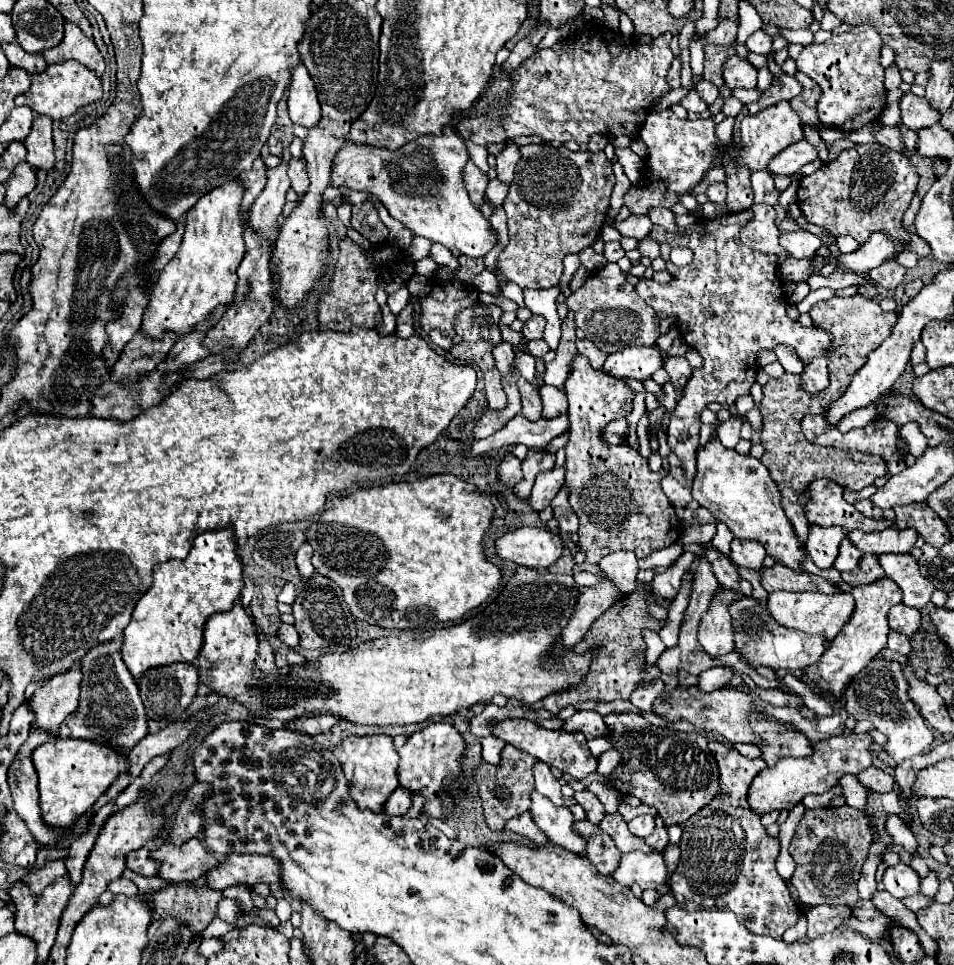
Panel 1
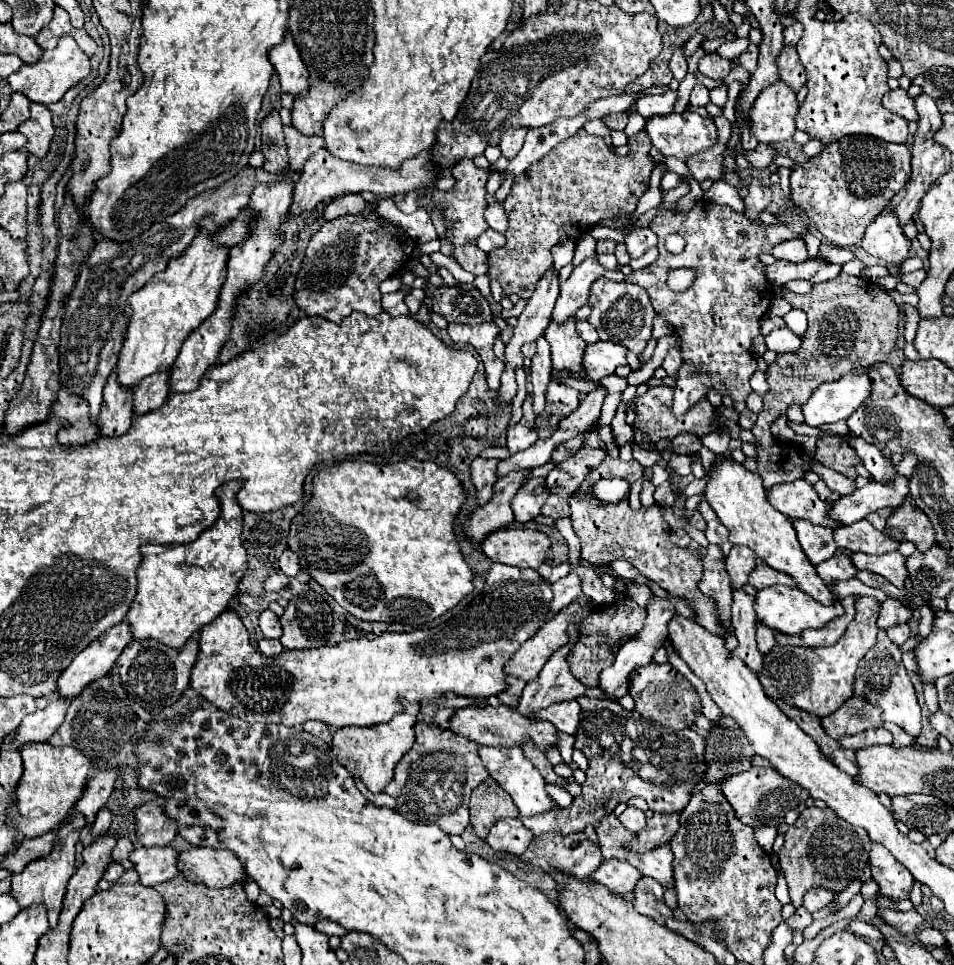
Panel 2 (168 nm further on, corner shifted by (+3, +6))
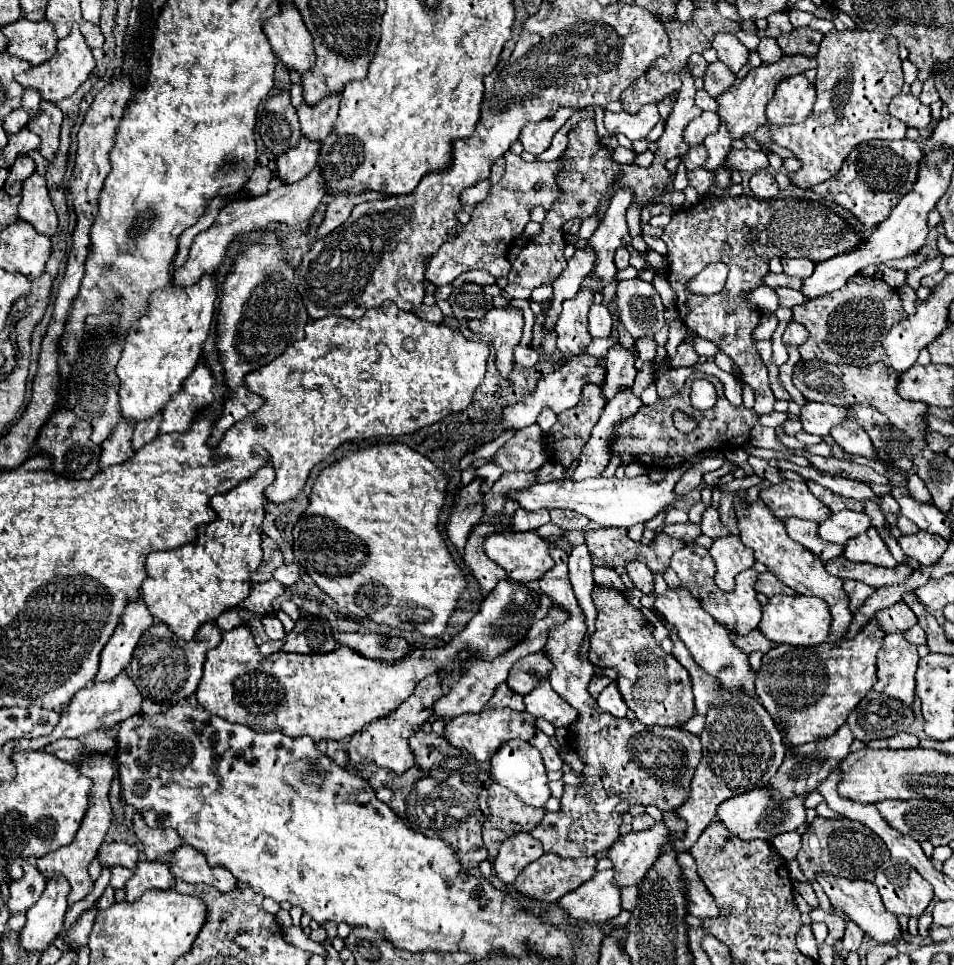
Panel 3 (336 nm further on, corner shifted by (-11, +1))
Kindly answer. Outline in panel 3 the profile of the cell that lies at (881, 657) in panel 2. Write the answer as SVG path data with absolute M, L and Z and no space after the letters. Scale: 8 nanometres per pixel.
M890 633L884 637L884 645L878 651L878 683L874 685L874 691L890 695L892 699L898 699L906 703L906 707L914 705L914 673L918 665L918 651L916 645L908 643L904 639L904 633Z

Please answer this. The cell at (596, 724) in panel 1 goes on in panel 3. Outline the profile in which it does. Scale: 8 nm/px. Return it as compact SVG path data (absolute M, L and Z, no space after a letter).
M542 679L536 689L532 689L528 695L524 695L526 711L532 717L542 717L550 721L554 727L570 727L574 719L578 719L578 711L566 703L552 687L548 679Z

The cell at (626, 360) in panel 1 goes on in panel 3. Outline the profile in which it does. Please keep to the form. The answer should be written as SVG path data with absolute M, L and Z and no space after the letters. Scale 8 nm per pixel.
M584 353L584 355L576 355L576 357L568 359L568 361L566 361L562 367L558 367L554 373L542 377L542 379L538 381L536 389L534 389L522 403L516 403L516 405L512 405L512 407L508 407L508 409L502 411L502 423L494 429L494 437L500 435L502 431L506 431L508 427L522 429L522 427L526 427L526 425L536 423L536 417L540 415L540 411L542 411L544 407L554 409L554 413L562 413L562 411L566 411L566 409L572 409L572 407L578 403L580 393L582 393L582 387L584 387L586 383L598 383L598 385L602 385L604 379L606 379L606 371L604 371L604 359L602 359L602 357L592 357L592 355Z

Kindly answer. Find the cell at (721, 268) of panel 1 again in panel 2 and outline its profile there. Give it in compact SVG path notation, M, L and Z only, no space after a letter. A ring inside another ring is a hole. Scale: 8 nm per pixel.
M698 200L696 206L686 212L658 212L650 222L650 230L658 236L660 254L650 266L632 272L626 280L648 292L654 310L670 322L678 334L682 360L694 362L692 368L678 370L672 408L674 414L684 414L684 410L700 402L700 398L708 394L710 386L714 386L720 394L728 392L733 401L746 402L750 394L748 380L756 372L756 360L750 346L760 334L760 320L764 312L768 312L774 296L772 286L766 282L764 264L758 260L758 254L770 252L780 242L804 238L810 232L808 220L798 210L784 208L776 224L762 224L734 212L730 206ZM668 234L678 234L686 240L682 254L670 254L664 248ZM682 266L698 268L698 278L686 292L672 292L666 286L668 268ZM698 364L704 364L708 372L700 372Z

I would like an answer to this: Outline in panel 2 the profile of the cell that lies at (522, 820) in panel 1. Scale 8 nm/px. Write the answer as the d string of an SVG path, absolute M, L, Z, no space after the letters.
M504 818L496 822L486 838L488 846L496 852L520 856L532 842L534 834L520 822L520 818Z

